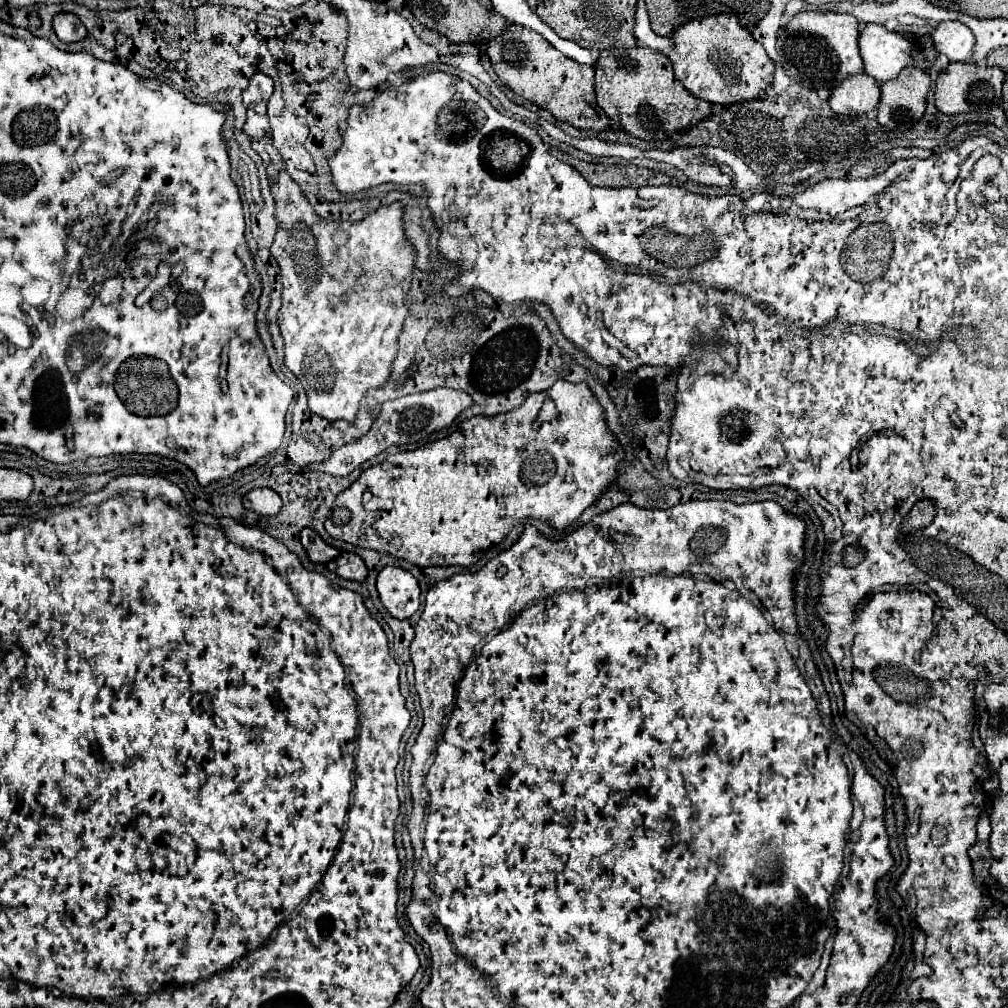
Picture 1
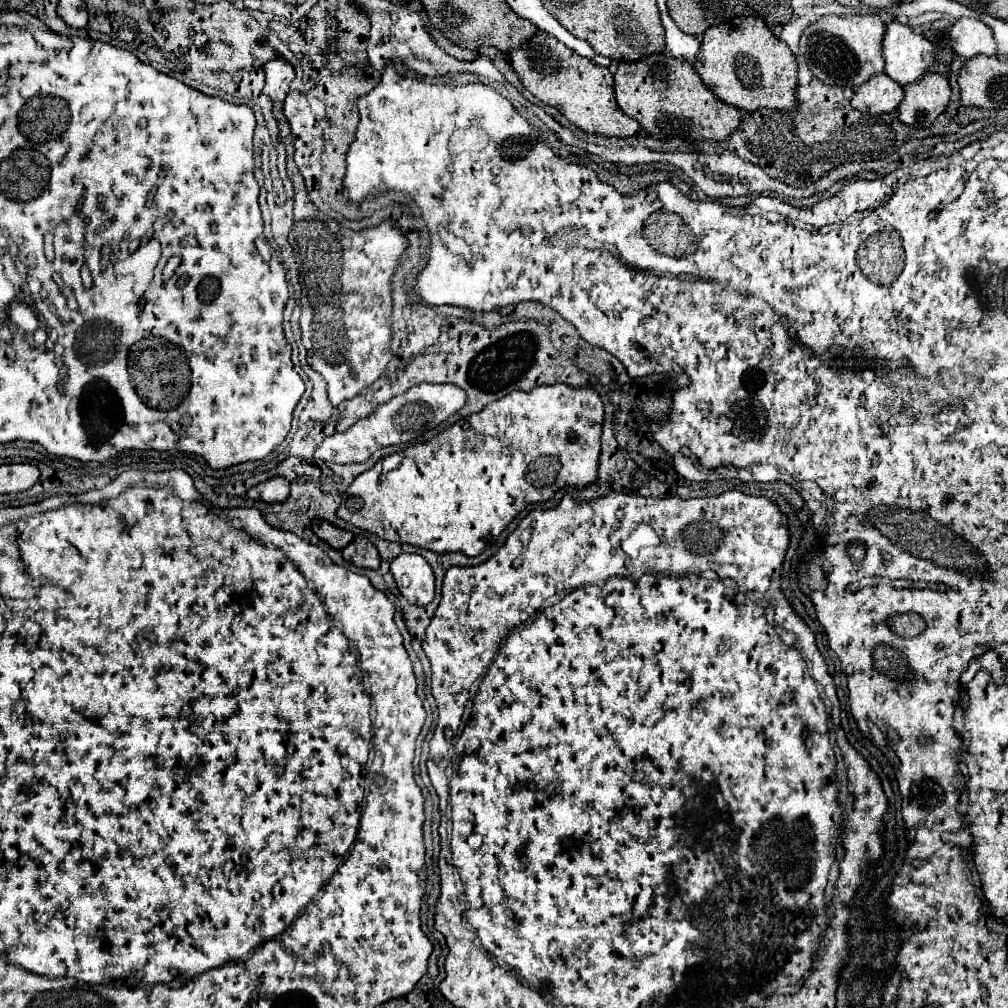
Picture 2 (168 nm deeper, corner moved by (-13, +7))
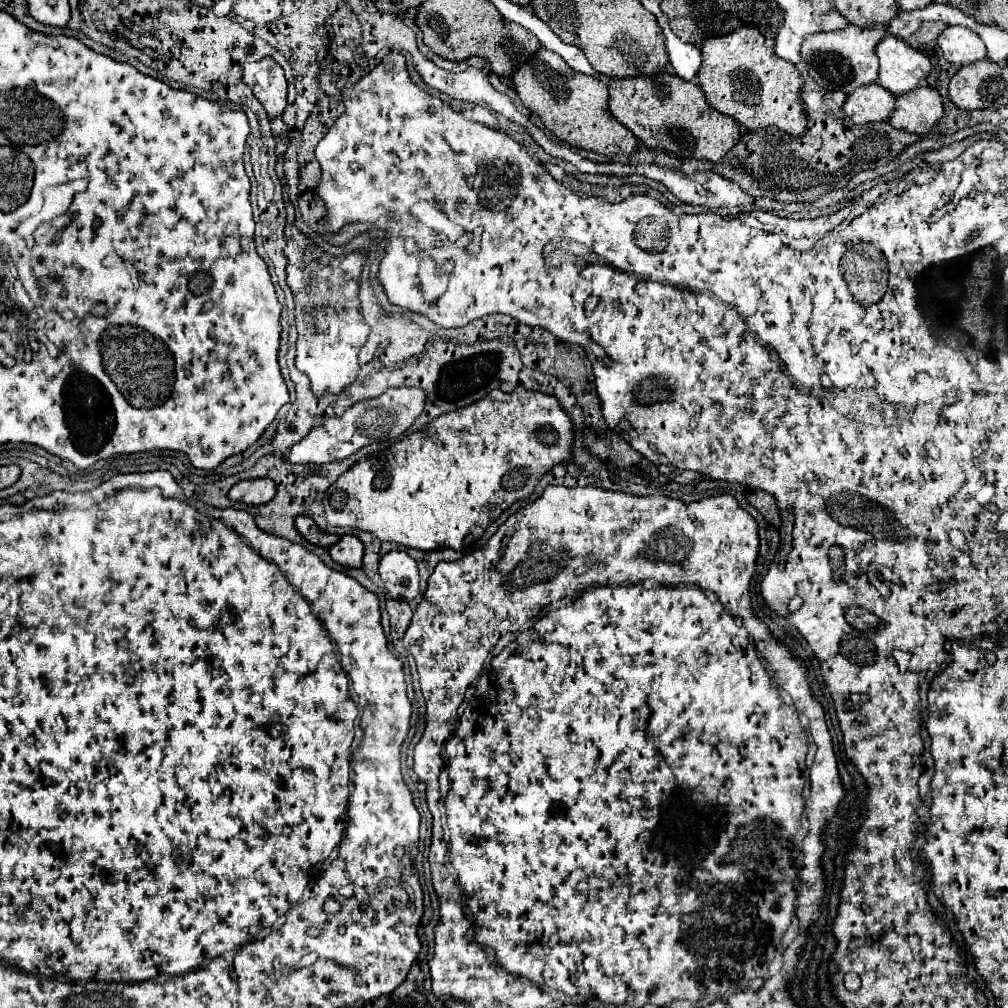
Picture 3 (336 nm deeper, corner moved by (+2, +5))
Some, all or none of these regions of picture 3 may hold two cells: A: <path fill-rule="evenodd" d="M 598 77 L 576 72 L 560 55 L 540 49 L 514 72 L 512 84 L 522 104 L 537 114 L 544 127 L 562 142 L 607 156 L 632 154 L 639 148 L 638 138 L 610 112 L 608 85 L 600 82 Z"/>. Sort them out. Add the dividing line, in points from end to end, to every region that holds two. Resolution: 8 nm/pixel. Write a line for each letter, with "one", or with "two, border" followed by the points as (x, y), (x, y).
A: one

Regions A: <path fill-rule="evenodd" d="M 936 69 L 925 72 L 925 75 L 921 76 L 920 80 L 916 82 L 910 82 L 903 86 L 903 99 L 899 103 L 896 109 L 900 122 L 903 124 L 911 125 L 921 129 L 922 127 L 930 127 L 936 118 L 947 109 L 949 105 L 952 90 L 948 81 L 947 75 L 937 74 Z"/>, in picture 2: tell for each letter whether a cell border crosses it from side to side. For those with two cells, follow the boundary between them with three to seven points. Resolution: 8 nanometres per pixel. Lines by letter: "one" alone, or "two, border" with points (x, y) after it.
A: one

